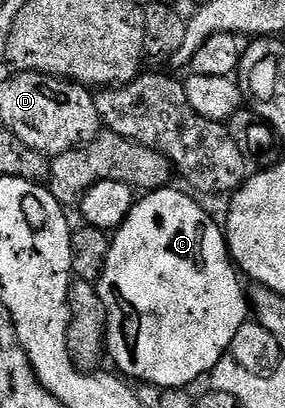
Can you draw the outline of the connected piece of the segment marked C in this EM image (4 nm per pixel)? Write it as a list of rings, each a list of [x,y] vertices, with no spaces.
[[[173,186],[160,188],[157,192],[142,195],[134,203],[133,209],[127,214],[127,218],[121,223],[120,228],[112,233],[105,268],[102,270],[101,277],[97,280],[95,287],[107,314],[105,347],[111,364],[113,360],[114,366],[118,368],[114,369],[122,377],[128,378],[130,381],[137,380],[136,382],[140,382],[141,384],[154,384],[155,386],[163,386],[164,388],[189,388],[193,386],[193,383],[200,376],[203,376],[203,378],[208,377],[210,372],[222,363],[221,359],[226,359],[227,353],[232,346],[232,339],[235,338],[235,332],[247,320],[247,292],[244,287],[241,289],[242,277],[239,275],[238,269],[235,267],[229,255],[229,245],[225,239],[222,225],[220,223],[216,224],[192,200],[194,197],[188,191],[185,191],[186,193],[176,192],[175,189],[176,187]]]

